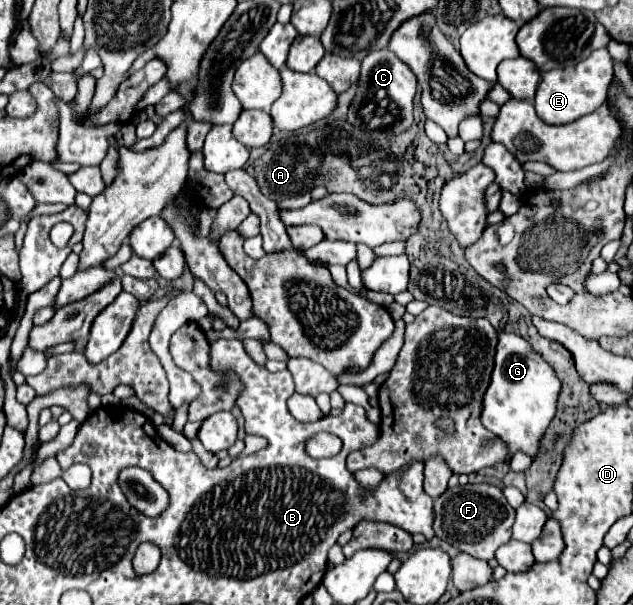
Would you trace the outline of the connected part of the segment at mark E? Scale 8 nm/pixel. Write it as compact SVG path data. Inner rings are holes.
M607 48L595 50L587 60L575 66L545 72L539 82L539 90L535 94L535 110L539 118L547 124L569 124L585 114L595 112L607 102L607 90L611 80L613 80L613 64Z

